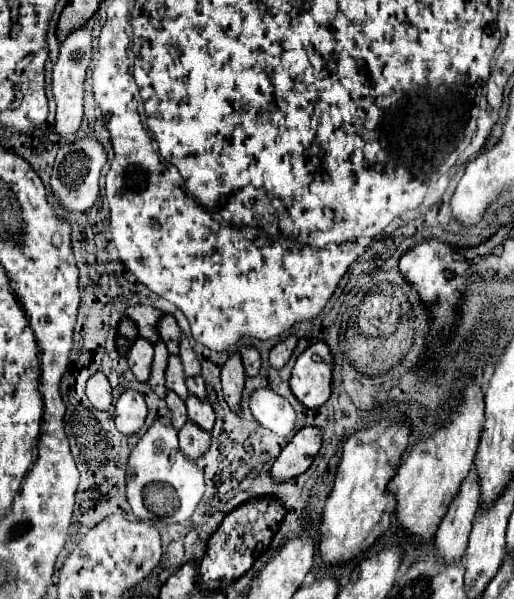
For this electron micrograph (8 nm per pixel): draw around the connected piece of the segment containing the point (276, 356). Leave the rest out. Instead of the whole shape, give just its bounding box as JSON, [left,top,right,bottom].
[269,335,297,369]

